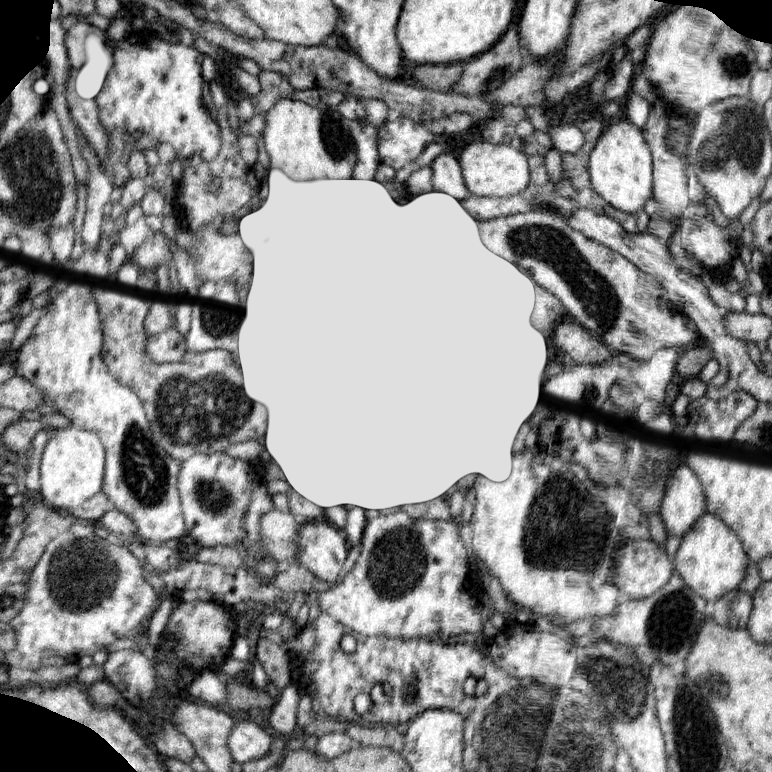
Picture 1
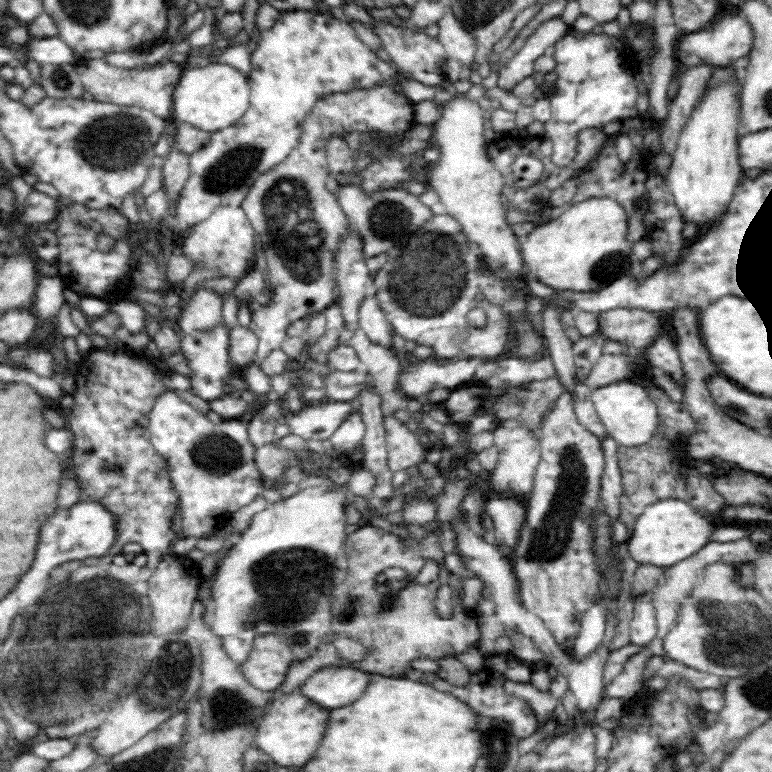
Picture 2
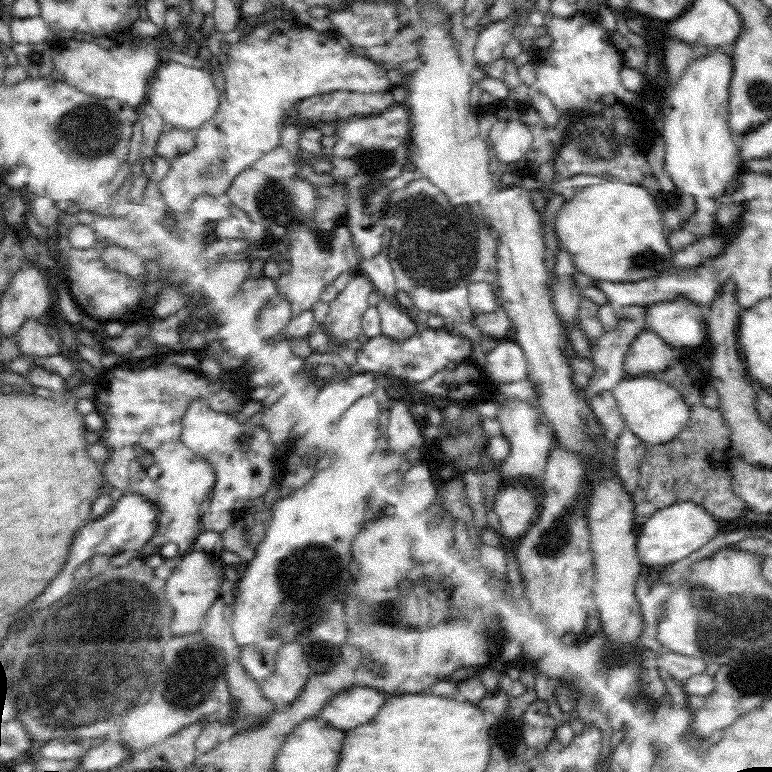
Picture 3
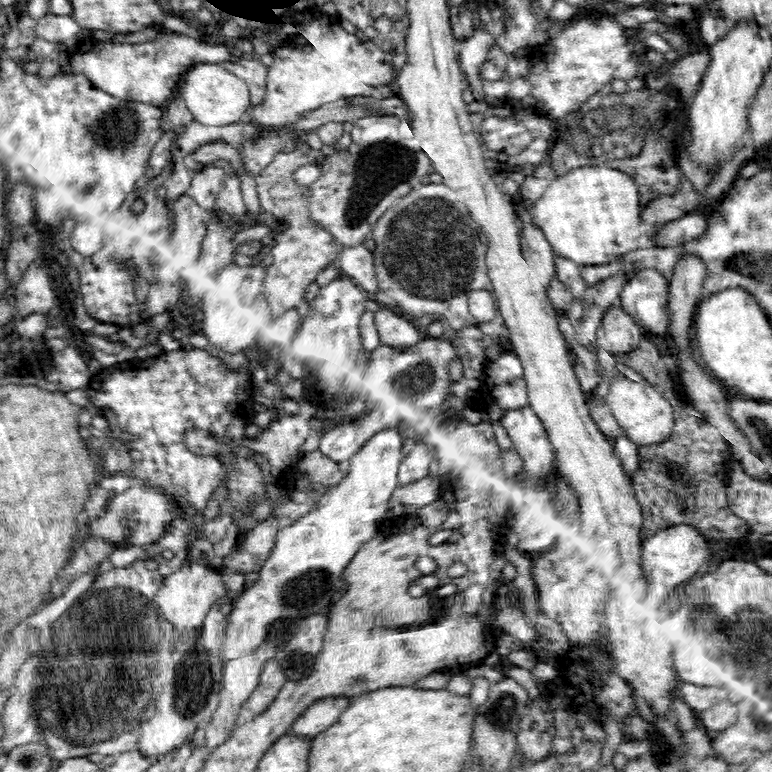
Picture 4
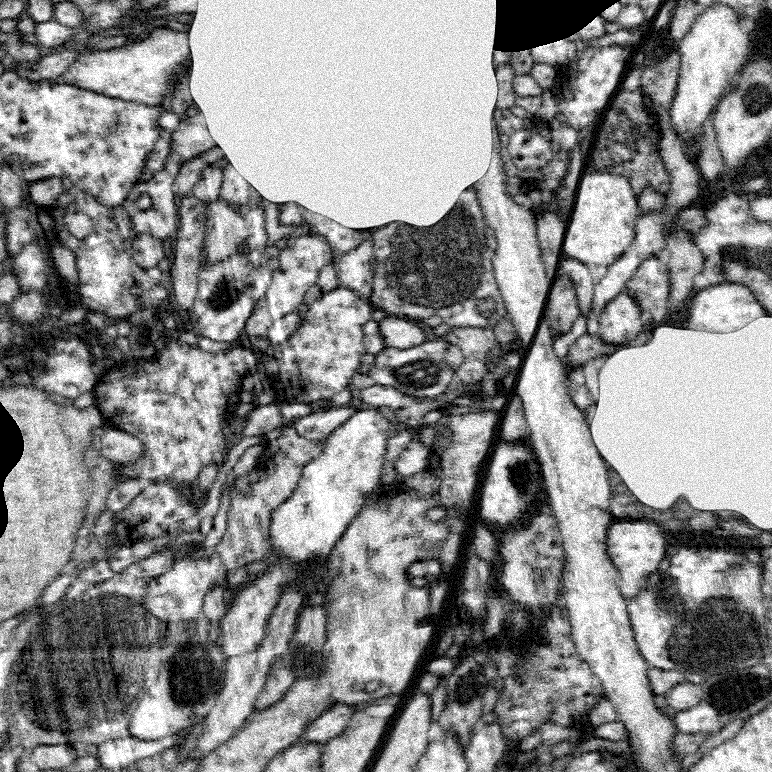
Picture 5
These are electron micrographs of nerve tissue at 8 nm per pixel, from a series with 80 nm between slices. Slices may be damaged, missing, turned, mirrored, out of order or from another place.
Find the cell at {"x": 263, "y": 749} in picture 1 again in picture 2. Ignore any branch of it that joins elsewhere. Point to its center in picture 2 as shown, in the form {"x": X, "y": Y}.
{"x": 15, "y": 328}

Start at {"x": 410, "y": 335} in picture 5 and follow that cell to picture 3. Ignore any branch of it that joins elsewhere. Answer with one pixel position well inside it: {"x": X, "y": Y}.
{"x": 395, "y": 323}

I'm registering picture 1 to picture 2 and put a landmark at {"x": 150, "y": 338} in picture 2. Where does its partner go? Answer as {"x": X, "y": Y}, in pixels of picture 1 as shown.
{"x": 279, "y": 598}

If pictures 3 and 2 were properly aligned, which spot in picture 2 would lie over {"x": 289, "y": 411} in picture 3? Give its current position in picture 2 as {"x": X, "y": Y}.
{"x": 260, "y": 432}

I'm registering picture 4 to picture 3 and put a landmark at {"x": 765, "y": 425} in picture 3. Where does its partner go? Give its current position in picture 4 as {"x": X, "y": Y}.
{"x": 736, "y": 422}

